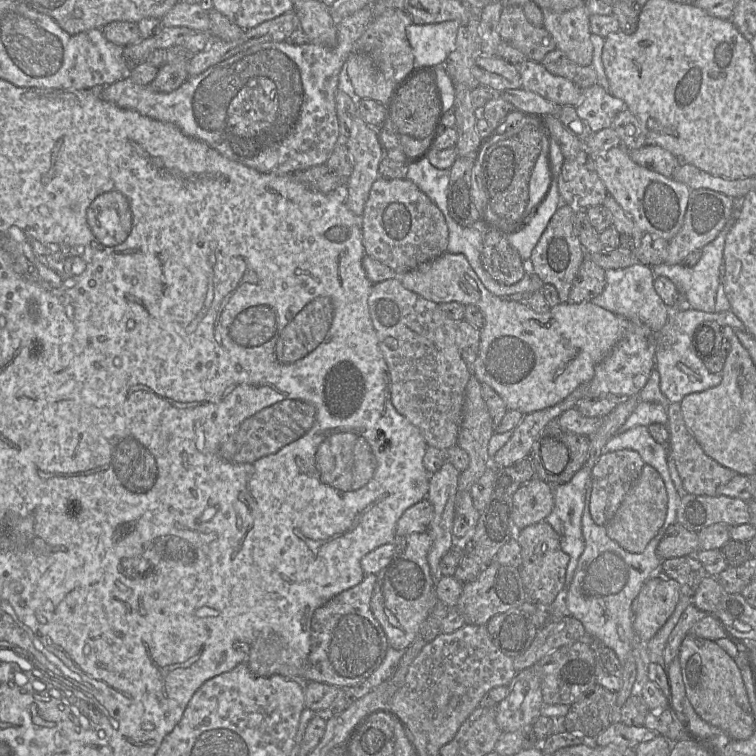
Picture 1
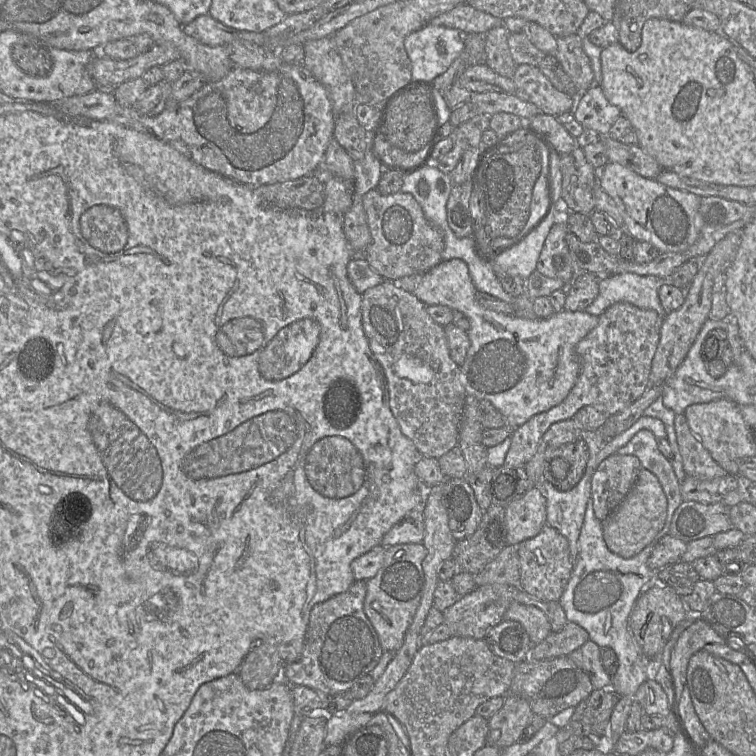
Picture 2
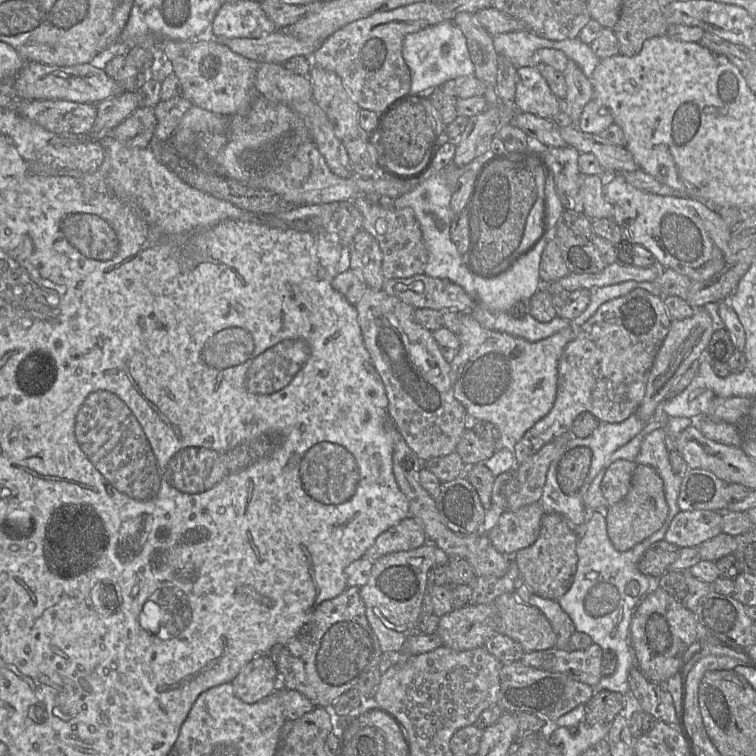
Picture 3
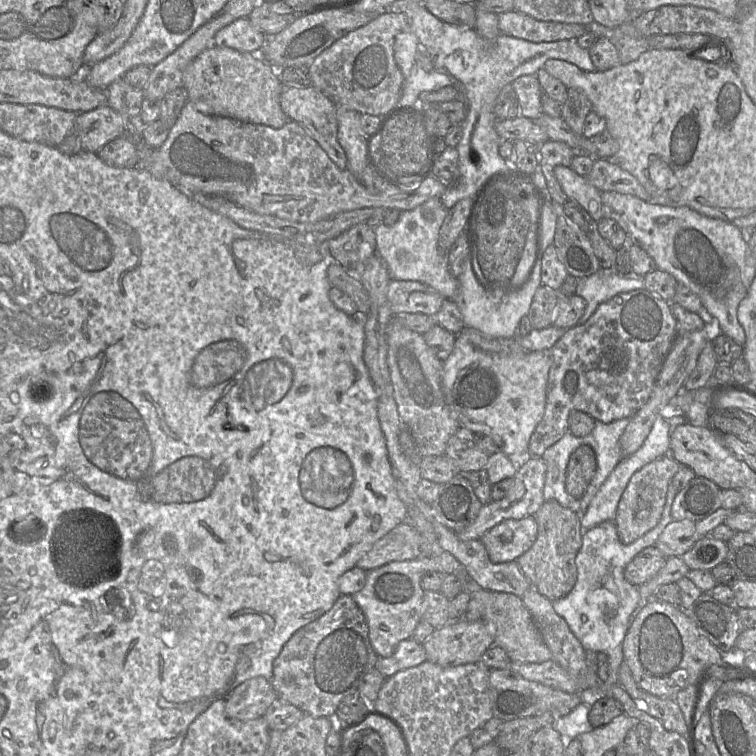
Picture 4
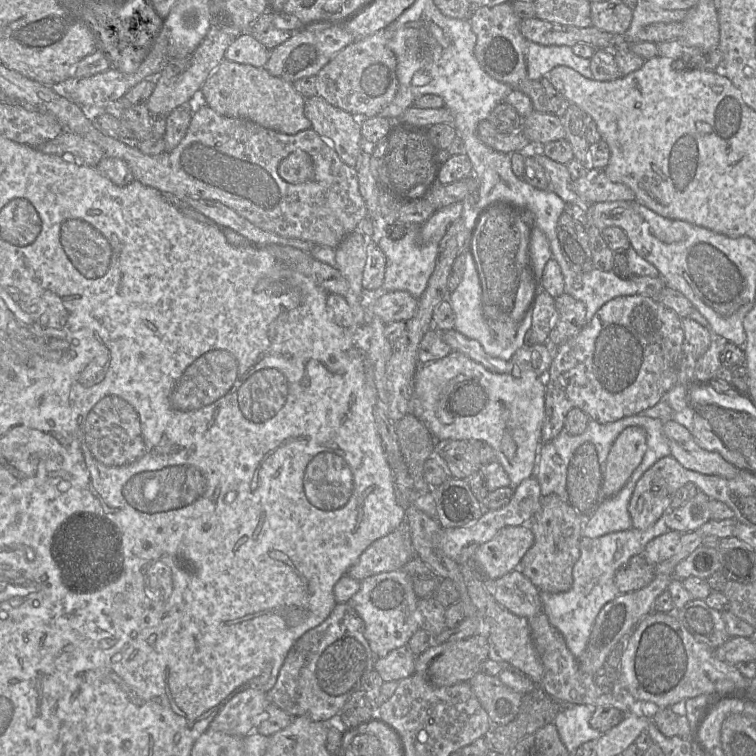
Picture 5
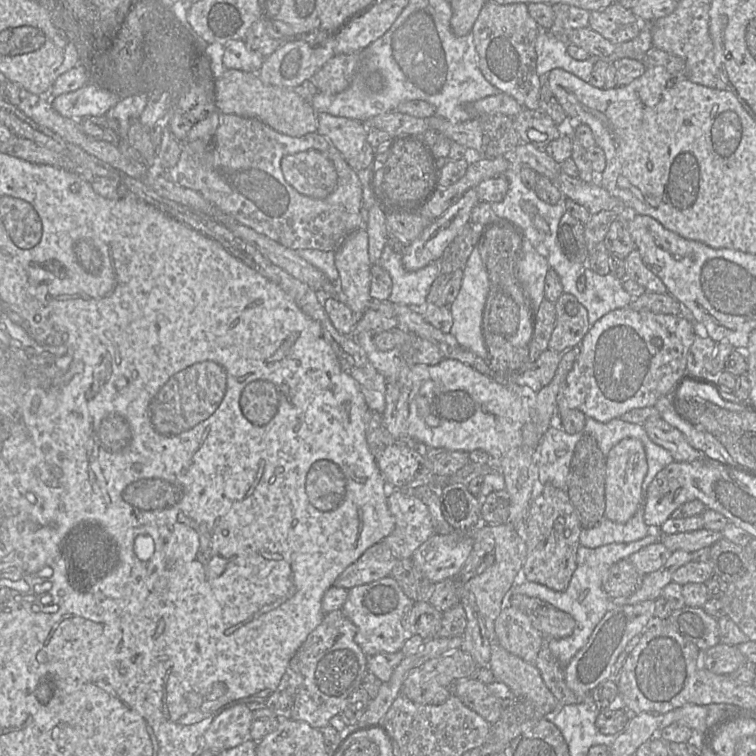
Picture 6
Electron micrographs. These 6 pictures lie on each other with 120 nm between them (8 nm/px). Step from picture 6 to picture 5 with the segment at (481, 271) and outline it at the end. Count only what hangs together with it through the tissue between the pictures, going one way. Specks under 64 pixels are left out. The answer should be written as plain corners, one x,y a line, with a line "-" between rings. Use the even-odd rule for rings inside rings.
469,249
465,252
465,267
462,280
457,288
448,295
447,301
451,305
455,314
455,326
453,330
460,332
467,338
477,340
488,355
503,360
509,360
519,348
524,346
524,334
531,325
532,309
530,309
525,315
515,338
509,344
500,344
495,339
484,317
481,281
476,269
473,254

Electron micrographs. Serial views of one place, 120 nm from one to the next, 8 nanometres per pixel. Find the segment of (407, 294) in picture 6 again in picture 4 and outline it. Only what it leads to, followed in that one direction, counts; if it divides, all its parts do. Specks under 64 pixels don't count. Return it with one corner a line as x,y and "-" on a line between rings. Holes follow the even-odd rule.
431,198
413,210
401,211
395,224
379,224
374,228
376,254
385,263
391,280
421,282
458,305
459,280
449,271
448,253
438,246
439,231
447,212
441,198

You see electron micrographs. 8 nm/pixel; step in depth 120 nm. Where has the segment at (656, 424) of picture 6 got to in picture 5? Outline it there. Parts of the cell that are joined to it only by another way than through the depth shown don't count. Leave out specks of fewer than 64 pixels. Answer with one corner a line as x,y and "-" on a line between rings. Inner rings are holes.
676,421
664,422
663,432
669,441
671,455
685,468
726,479
733,479
740,474
740,470
719,453
701,448
691,432

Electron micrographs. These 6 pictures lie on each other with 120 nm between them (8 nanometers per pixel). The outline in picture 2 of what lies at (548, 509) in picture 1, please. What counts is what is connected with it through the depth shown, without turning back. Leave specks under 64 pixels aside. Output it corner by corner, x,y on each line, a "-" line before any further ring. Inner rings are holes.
533,486
520,498
505,507
506,542
518,546
521,542
538,535
546,523
546,497
540,486

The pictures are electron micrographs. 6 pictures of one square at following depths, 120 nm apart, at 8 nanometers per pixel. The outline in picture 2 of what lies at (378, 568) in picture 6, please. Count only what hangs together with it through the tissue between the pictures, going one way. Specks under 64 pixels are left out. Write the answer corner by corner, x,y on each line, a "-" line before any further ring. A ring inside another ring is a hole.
415,508
385,534
381,546
387,548
397,544
422,543
424,535
424,514
422,508

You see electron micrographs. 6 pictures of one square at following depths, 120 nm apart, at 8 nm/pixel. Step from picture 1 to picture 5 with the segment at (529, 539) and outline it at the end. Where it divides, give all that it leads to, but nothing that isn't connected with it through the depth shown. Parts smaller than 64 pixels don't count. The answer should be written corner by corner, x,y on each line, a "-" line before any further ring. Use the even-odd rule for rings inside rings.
558,495
541,496
539,508
528,523
533,534
534,544
522,558
519,569
531,580
540,592
564,593
571,589
573,584
573,568
580,557
580,541
583,537
584,520
575,509

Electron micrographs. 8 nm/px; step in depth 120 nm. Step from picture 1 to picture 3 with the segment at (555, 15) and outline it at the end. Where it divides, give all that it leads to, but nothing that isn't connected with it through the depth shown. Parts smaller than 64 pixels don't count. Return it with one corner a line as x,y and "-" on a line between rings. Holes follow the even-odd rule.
568,59
563,71
567,91
562,101
564,112
571,118
573,125
577,126
585,105
594,98
593,85
577,63

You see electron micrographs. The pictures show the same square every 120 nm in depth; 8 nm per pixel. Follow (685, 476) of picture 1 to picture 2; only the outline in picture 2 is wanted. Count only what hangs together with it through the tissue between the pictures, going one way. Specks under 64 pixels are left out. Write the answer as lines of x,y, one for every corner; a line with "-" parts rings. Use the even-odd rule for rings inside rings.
684,414
675,415
674,425
683,468
687,476
699,479
714,479
727,474
715,462
700,439
691,431

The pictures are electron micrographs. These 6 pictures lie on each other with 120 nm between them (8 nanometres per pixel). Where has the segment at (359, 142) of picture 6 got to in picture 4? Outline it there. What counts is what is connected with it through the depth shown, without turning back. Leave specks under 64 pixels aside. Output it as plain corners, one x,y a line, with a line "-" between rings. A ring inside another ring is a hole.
312,85
306,87
284,86
279,102
284,114
299,124
339,169
347,169
347,157
337,139
336,107
327,96

